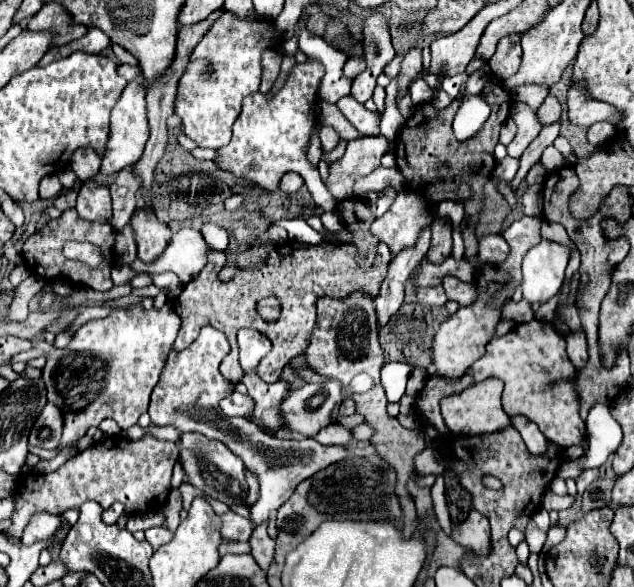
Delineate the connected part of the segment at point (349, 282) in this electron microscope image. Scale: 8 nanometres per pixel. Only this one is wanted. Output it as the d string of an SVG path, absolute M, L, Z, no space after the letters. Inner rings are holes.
M287 241L285 245L277 247L269 253L267 263L263 263L257 271L237 269L235 277L229 283L221 283L217 279L219 269L225 263L225 255L221 251L209 249L209 261L201 269L201 273L185 285L185 293L181 293L175 301L175 311L181 317L181 331L175 339L173 349L185 349L189 347L195 337L199 335L201 327L213 325L221 329L231 345L229 357L225 357L220 364L220 372L231 383L239 383L243 379L243 369L239 363L239 348L236 340L237 329L251 327L259 329L263 335L269 337L273 343L271 353L259 363L259 377L267 383L275 383L279 379L279 373L289 363L291 357L301 355L307 345L309 337L315 325L315 303L319 297L345 297L355 289L365 289L369 295L379 293L379 285L387 275L387 265L391 261L391 251L383 241L377 245L377 257L371 267L361 267L357 263L357 247L353 243L321 243L321 245L303 245L295 241ZM261 297L277 297L281 301L281 317L273 323L263 321L255 305Z

